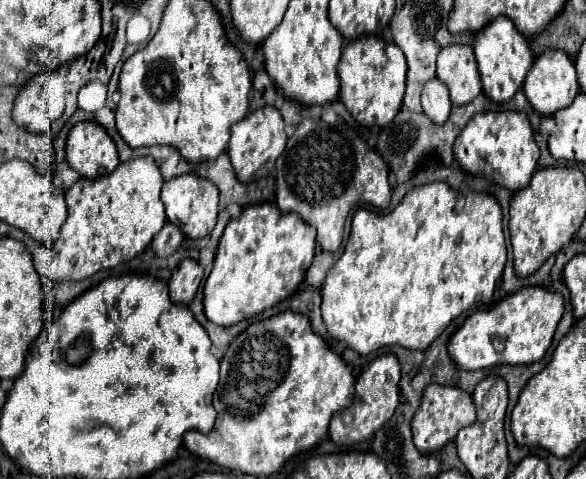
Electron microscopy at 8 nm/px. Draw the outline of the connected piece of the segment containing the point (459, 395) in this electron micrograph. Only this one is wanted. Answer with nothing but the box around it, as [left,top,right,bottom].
[412,384,476,452]

